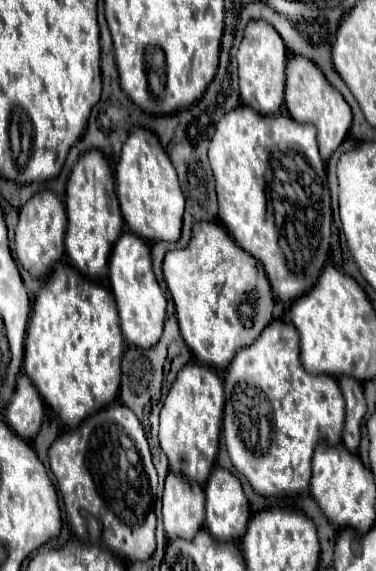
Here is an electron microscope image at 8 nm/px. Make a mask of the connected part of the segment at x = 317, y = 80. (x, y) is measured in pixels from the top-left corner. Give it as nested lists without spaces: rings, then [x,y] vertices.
[[[291,56],[287,62],[285,106],[293,120],[307,122],[317,128],[319,152],[321,152],[321,158],[327,162],[331,154],[339,148],[339,144],[347,138],[347,132],[351,126],[351,108],[343,100],[343,96],[327,82],[323,72],[303,56]]]

